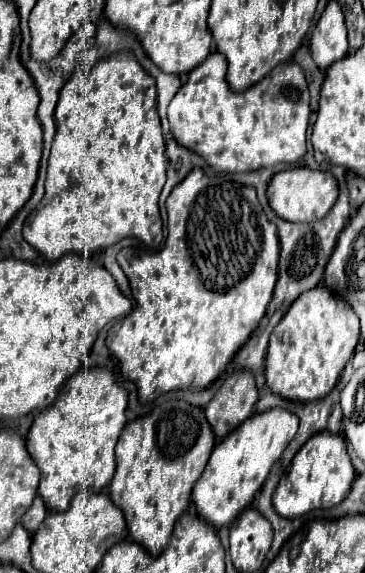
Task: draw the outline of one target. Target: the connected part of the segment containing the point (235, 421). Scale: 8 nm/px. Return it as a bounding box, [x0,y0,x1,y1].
[204,371,258,439]

